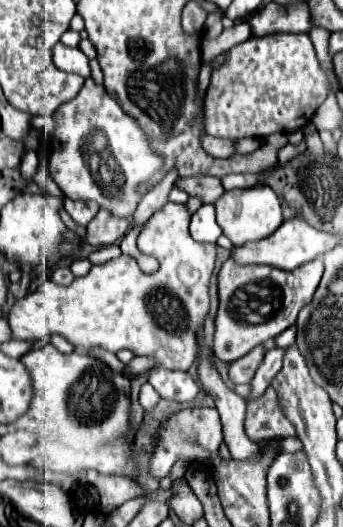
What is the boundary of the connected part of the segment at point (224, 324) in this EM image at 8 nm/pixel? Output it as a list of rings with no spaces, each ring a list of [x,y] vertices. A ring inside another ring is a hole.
[[[320,258],[306,262],[290,272],[272,268],[272,266],[240,266],[232,260],[226,260],[218,272],[218,312],[216,312],[216,320],[214,320],[214,324],[216,324],[214,356],[218,360],[230,364],[230,362],[246,356],[258,344],[266,342],[268,338],[276,338],[280,332],[284,332],[288,326],[292,326],[296,322],[296,316],[302,310],[302,306],[306,306],[312,300],[318,284],[320,284],[322,272],[324,272],[324,264]]]

